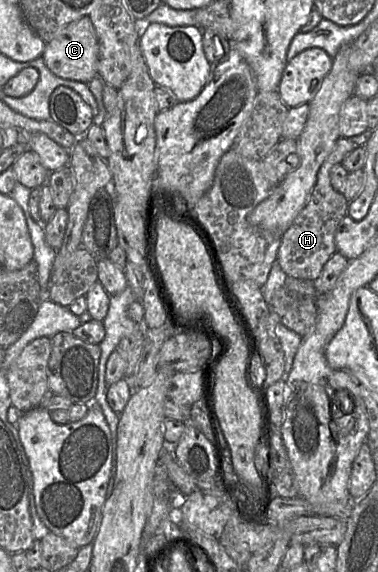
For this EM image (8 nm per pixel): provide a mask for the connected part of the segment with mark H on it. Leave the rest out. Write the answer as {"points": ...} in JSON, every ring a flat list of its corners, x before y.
{"points":[[340,137,321,165,316,183,305,207,300,211,291,226,280,236,276,263,288,277,312,280,319,277,330,257,337,252,335,233,339,222,347,214,349,202,343,193,337,192,331,185,330,170,336,163,358,145,349,138]]}

